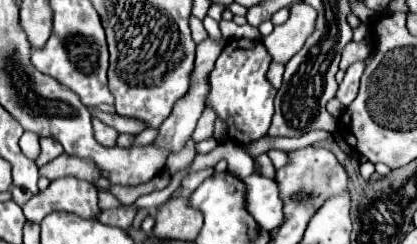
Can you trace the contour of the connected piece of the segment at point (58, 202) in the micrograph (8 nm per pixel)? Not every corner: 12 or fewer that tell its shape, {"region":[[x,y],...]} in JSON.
{"region":[[73,176],[57,178],[23,206],[31,222],[55,210],[95,218],[97,188]]}

